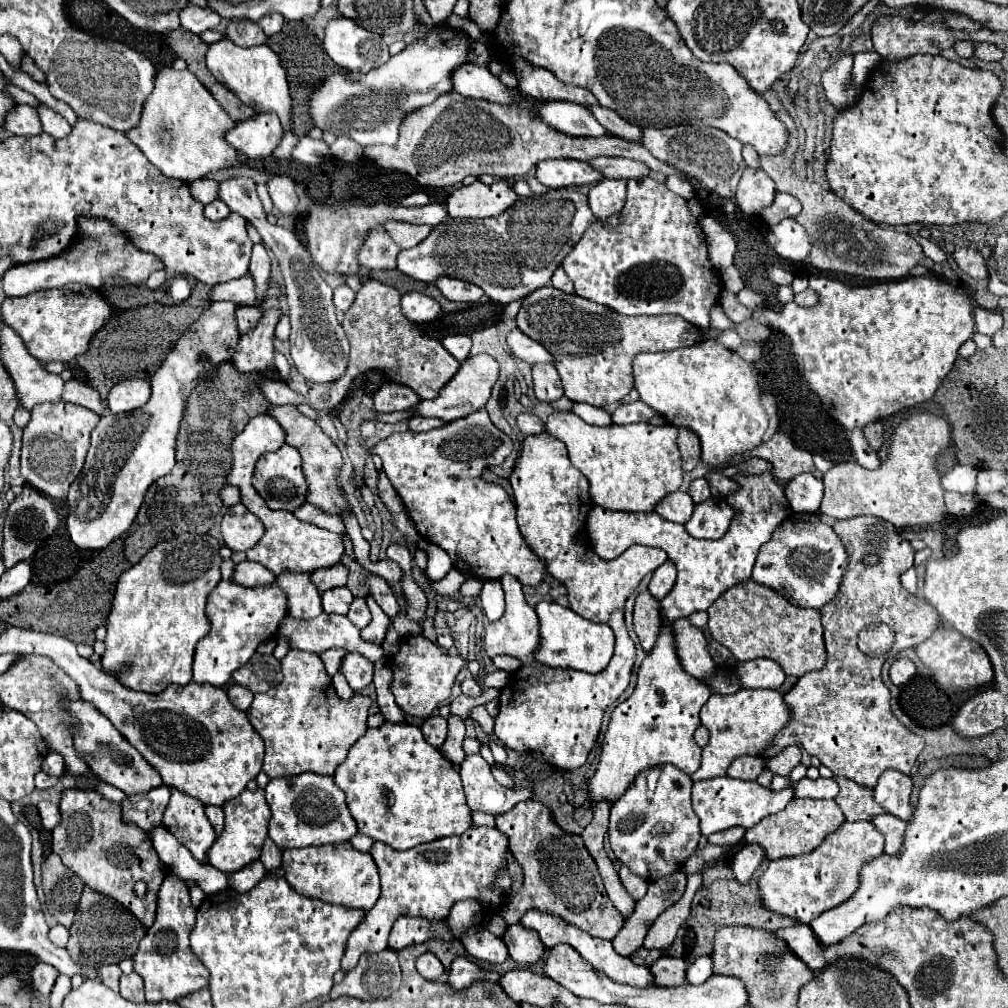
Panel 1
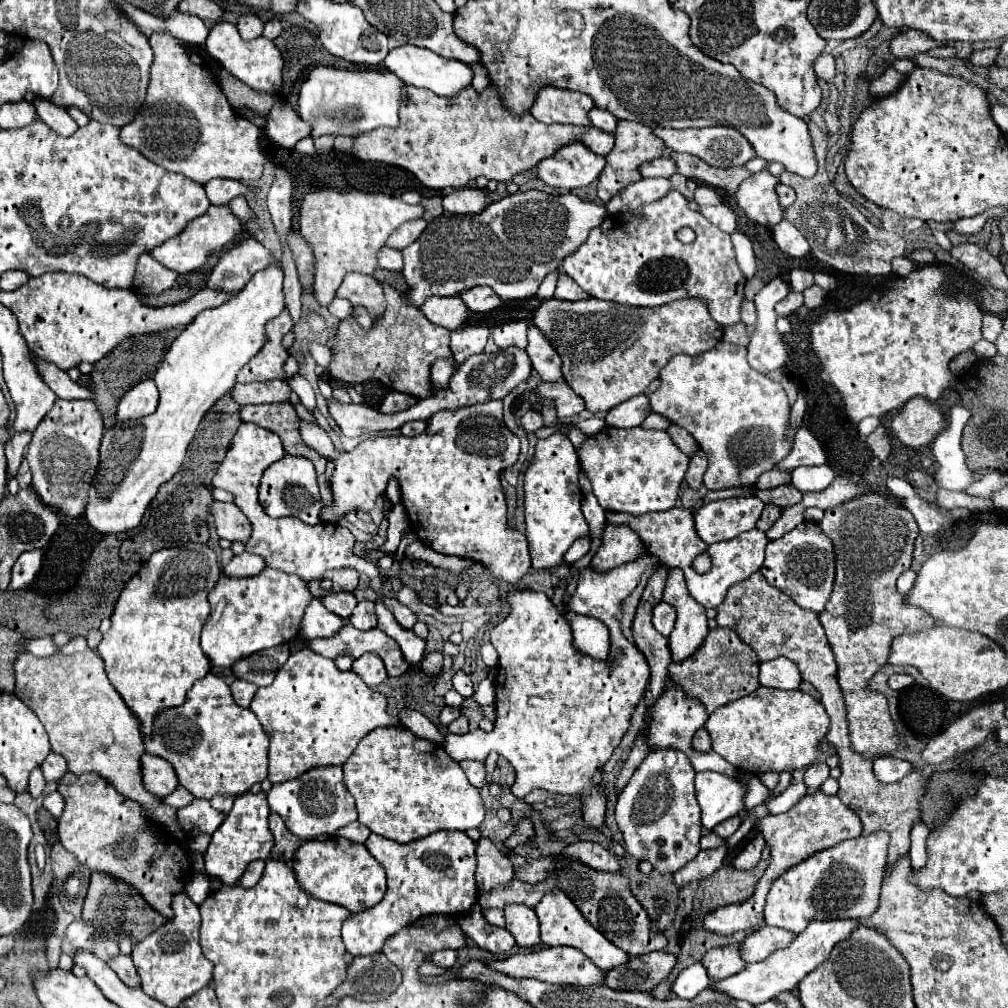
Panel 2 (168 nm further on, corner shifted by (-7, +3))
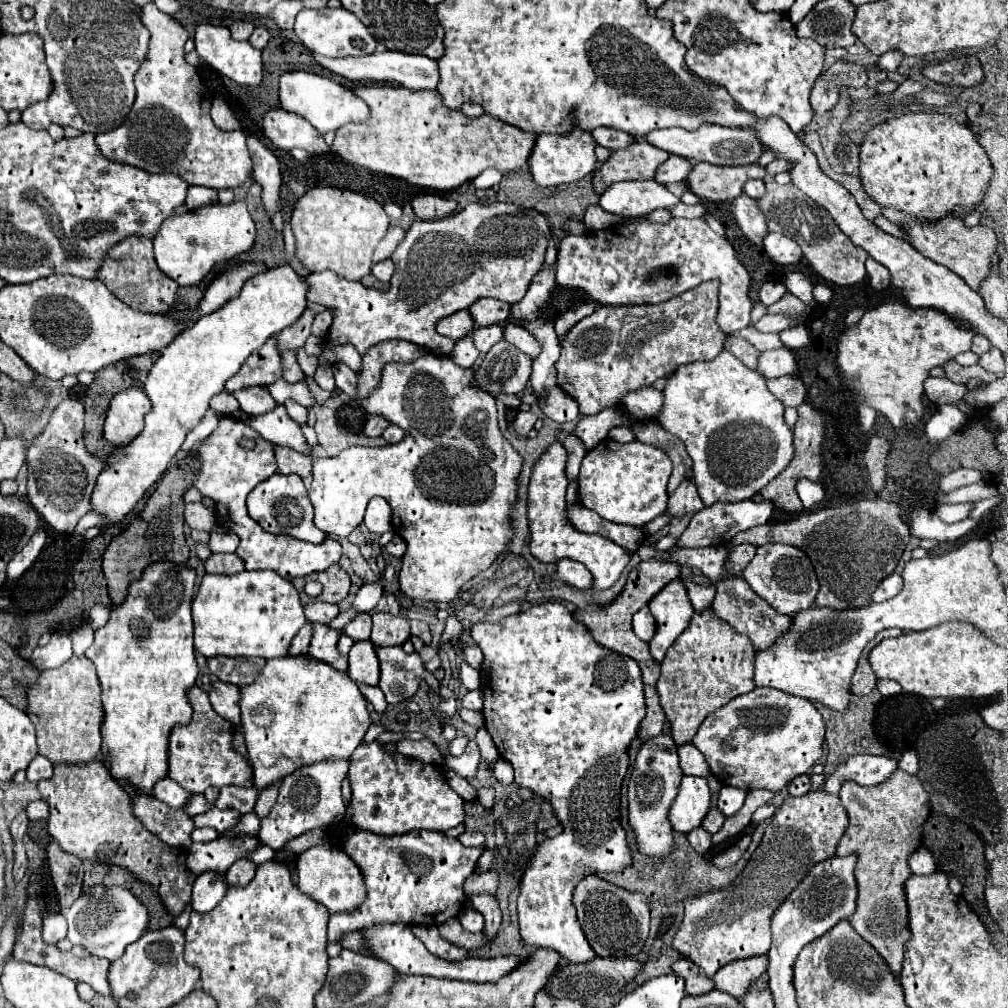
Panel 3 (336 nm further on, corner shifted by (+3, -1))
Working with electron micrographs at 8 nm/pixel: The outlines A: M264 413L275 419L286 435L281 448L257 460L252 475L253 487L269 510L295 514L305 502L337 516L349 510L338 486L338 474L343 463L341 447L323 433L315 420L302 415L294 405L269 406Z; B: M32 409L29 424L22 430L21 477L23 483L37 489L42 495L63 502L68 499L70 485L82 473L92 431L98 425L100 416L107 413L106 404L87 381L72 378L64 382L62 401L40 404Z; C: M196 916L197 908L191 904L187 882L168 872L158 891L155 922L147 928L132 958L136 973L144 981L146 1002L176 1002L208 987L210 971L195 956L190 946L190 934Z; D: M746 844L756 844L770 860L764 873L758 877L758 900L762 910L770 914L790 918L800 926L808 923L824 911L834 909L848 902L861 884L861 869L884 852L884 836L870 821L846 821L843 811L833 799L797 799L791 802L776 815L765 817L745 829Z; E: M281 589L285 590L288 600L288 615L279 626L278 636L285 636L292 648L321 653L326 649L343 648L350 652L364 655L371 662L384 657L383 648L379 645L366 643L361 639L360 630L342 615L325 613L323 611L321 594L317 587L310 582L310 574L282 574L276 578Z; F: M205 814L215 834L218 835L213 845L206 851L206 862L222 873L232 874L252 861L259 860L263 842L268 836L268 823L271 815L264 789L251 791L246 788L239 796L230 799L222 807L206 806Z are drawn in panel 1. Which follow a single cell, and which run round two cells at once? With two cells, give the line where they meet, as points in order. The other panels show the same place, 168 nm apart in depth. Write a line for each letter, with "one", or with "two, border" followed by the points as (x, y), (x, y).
A: two, border (285, 444), (293, 446), (301, 457), (301, 469), (307, 483), (306, 501)
B: two, border (62, 400), (85, 406), (99, 416)
C: one
D: two, border (846, 822), (829, 834), (812, 850), (770, 861)
E: two, border (324, 612), (305, 621), (288, 614)
F: two, border (222, 807), (223, 827), (218, 836)

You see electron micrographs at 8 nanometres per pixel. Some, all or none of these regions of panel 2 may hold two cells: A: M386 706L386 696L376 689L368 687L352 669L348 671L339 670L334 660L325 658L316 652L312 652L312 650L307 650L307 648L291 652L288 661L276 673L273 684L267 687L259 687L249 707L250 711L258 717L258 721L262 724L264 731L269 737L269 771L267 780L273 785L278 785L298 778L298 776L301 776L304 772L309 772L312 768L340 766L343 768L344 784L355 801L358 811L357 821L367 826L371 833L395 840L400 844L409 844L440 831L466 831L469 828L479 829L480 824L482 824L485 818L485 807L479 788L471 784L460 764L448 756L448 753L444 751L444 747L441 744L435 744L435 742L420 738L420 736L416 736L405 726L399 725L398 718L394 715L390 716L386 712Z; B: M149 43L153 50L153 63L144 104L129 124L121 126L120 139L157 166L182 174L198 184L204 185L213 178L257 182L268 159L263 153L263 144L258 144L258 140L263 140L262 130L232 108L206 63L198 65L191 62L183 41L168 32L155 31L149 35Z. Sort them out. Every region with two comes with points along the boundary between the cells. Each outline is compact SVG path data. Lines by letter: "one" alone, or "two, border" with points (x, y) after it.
A: two, border (398, 725), (383, 725), (372, 729), (340, 766)
B: one

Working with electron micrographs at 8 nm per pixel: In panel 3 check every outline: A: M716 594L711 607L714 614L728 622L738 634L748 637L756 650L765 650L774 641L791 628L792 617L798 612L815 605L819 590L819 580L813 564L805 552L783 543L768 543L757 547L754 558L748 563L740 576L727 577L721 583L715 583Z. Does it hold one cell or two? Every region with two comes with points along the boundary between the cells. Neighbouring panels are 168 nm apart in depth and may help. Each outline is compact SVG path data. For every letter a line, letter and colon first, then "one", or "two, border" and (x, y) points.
A: two, border (741, 575), (765, 601), (780, 613), (791, 617)

